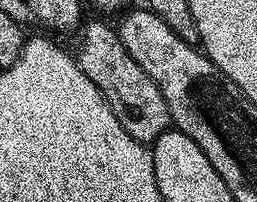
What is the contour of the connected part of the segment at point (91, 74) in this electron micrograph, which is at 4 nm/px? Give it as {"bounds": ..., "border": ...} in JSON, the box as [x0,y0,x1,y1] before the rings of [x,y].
{"bounds":[76,21,172,143],"border":[[[90,21],[86,26],[85,24],[81,26],[81,31],[82,38],[78,41],[78,53],[76,52],[80,71],[84,71],[84,75],[88,75],[88,79],[96,83],[96,87],[100,87],[116,119],[120,119],[120,127],[124,127],[124,131],[128,131],[132,139],[152,143],[172,125],[168,103],[164,103],[160,87],[156,87],[152,75],[148,75],[148,71],[144,71],[144,67],[140,67],[140,63],[132,59],[132,55],[128,55],[113,24],[105,25],[102,21]]]}

